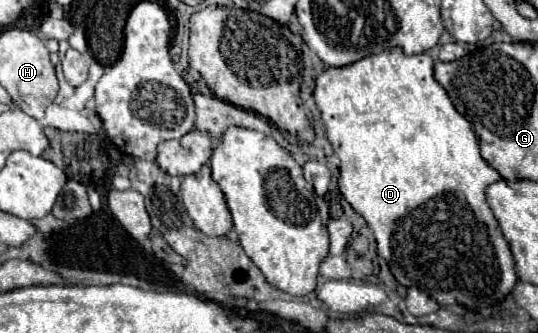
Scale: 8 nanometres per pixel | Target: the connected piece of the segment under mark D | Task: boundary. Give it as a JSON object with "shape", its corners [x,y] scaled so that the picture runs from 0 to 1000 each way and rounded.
{"shape":[[[725,141],[714,147],[710,159],[673,171],[669,183],[658,183],[639,201],[610,201],[602,207],[591,237],[587,237],[587,267],[584,267],[584,297],[587,321],[595,333],[595,351],[606,381],[606,411],[621,441],[621,459],[632,471],[632,532],[628,532],[628,562],[639,598],[654,616],[662,640],[669,640],[688,694],[699,712],[703,730],[703,760],[721,784],[729,826],[747,850],[751,862],[777,862],[788,880],[796,880],[803,898],[810,898],[818,916],[840,916],[840,910],[859,910],[881,934],[896,934],[903,922],[914,922],[937,886],[944,886],[955,868],[959,850],[959,814],[955,814],[955,772],[952,754],[926,682],[926,664],[903,610],[900,568],[929,538],[929,520],[911,502],[896,465],[892,465],[892,435],[888,411],[881,399],[881,381],[874,363],[866,363],[840,315],[836,291],[829,285],[825,261],[807,237],[807,177],[796,159],[781,165],[755,165],[743,141]]]}

